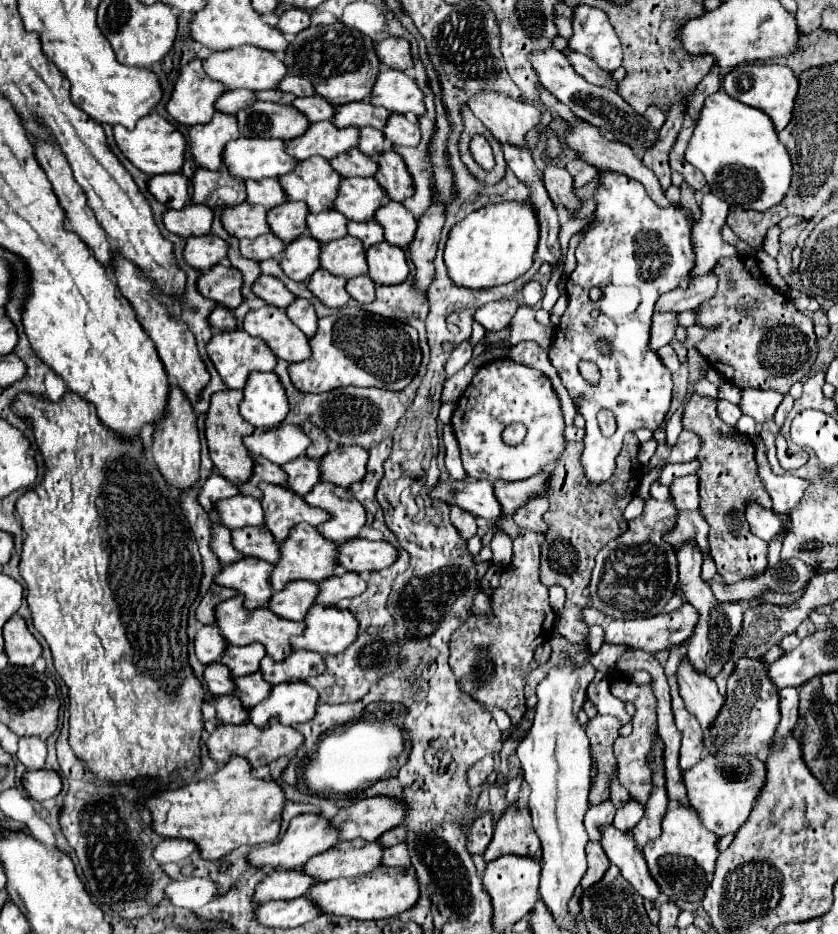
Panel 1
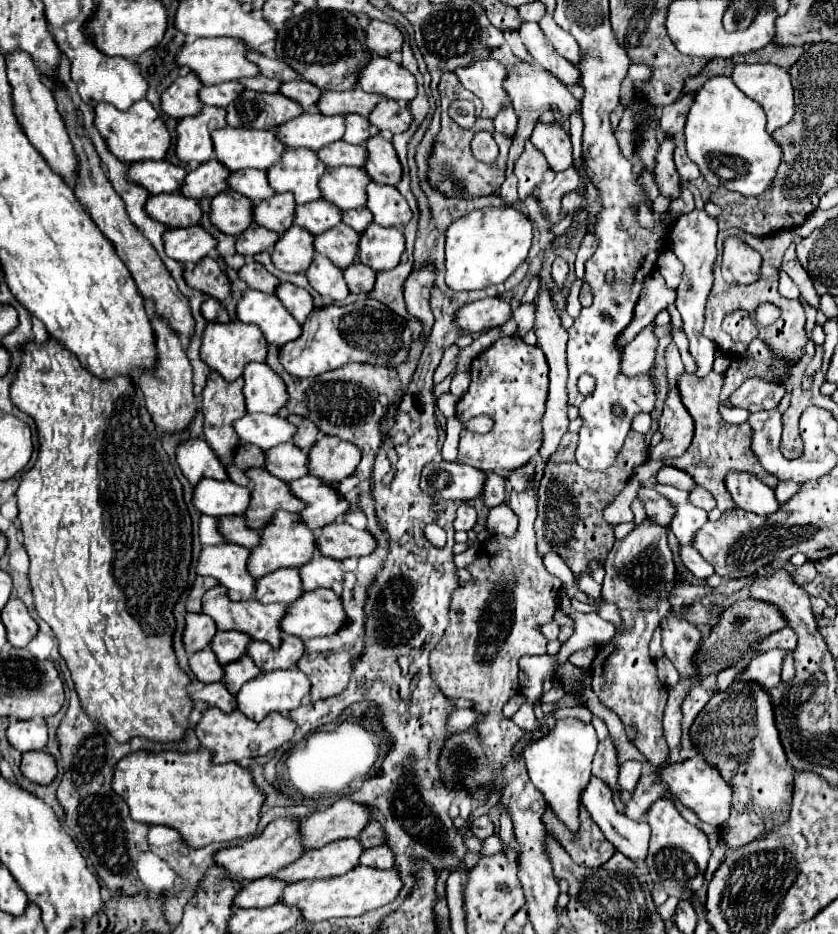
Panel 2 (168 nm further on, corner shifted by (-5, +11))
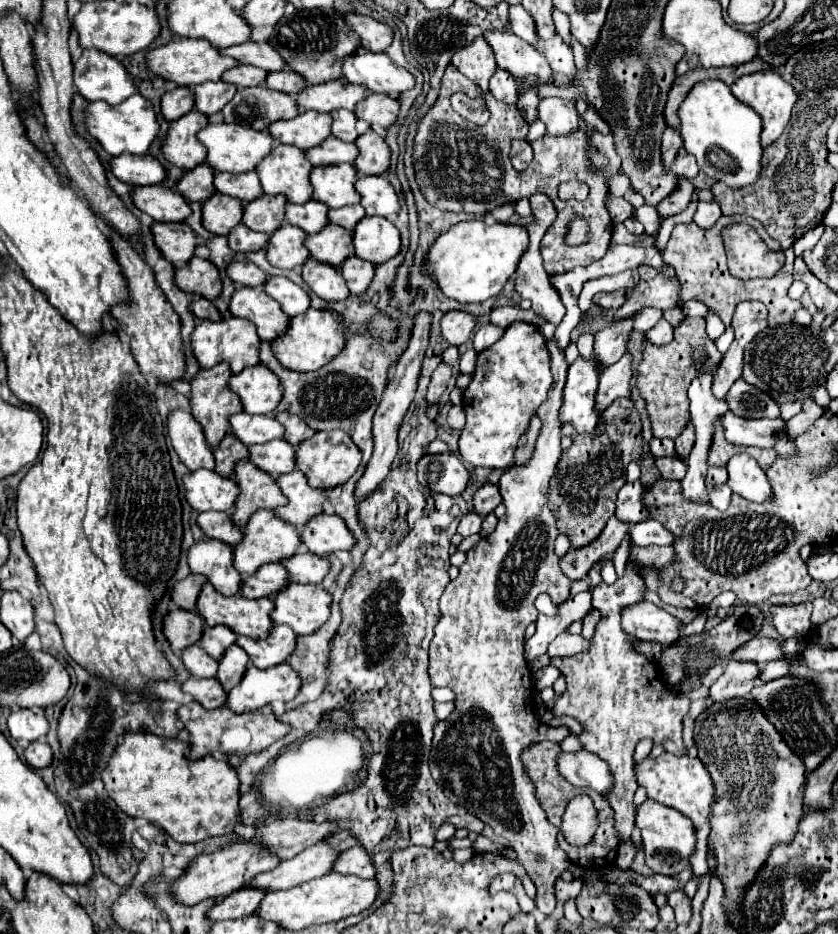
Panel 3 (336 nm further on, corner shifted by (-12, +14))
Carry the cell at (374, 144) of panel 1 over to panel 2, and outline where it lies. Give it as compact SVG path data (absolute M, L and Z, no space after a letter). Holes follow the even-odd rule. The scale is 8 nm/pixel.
M348 113L344 117L344 123L346 123L346 133L342 137L342 141L346 143L352 143L352 145L364 145L370 137L370 123L366 117L360 117L356 113Z

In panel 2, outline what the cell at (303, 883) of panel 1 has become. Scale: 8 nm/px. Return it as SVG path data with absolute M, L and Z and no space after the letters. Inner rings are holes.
M262 877L250 881L236 893L232 907L240 907L240 909L270 907L280 901L284 887L286 887L284 881L274 881L274 877Z

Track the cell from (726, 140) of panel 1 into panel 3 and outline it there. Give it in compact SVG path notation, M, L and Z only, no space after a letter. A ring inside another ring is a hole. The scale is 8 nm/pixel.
M723 80L697 82L679 108L679 118L683 146L697 158L699 168L709 178L725 182L735 190L755 184L761 174L763 122L751 106L733 96L731 88Z

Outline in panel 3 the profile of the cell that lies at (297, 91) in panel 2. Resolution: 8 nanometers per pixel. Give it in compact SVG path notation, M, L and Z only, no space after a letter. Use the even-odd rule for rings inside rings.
M285 68L281 72L267 74L265 86L271 88L271 90L287 92L287 94L299 94L307 86L307 82L305 82L305 78L301 78L299 74L295 74L291 68Z

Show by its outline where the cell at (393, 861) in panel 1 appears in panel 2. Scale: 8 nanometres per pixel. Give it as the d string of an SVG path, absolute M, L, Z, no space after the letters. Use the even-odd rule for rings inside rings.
M378 845L372 849L366 849L360 855L360 865L376 867L376 869L392 869L394 867L394 855L388 849L388 845Z

